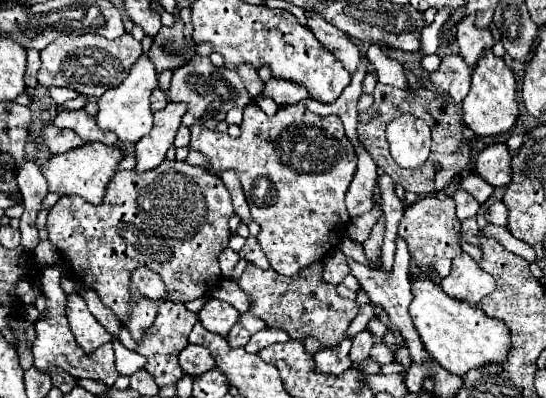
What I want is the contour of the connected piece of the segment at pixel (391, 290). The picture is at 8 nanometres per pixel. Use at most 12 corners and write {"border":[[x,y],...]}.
{"border":[[397,235],[393,273],[347,259],[371,303],[401,331],[413,361],[431,361],[407,313],[409,249]]}

